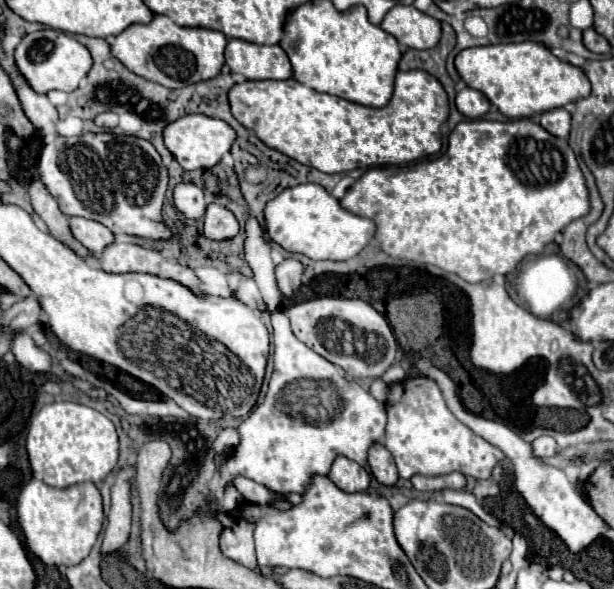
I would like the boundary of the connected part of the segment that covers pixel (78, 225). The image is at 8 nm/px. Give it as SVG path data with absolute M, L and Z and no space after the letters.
M70 216L70 230L78 242L82 242L92 254L100 254L106 244L114 242L114 234L100 222L80 218L80 216Z

